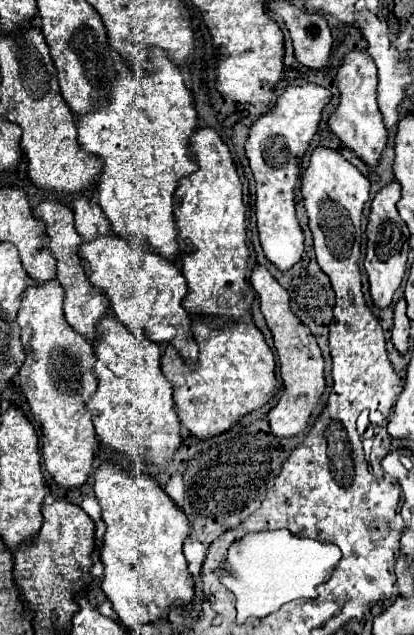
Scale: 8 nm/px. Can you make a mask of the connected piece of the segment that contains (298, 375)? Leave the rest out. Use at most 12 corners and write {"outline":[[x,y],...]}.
{"outline":[[264,266],[250,284],[272,332],[282,396],[274,436],[296,438],[326,388],[324,358]]}

